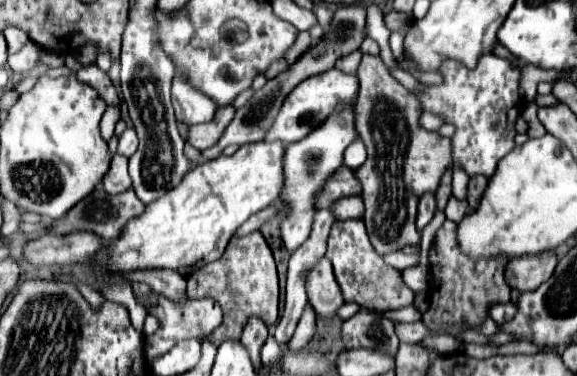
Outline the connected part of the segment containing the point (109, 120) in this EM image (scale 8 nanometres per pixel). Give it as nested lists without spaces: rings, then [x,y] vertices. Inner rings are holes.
[[[107,109],[103,119],[101,119],[101,137],[105,141],[109,141],[113,137],[113,129],[115,129],[115,123],[119,119],[119,109]]]

